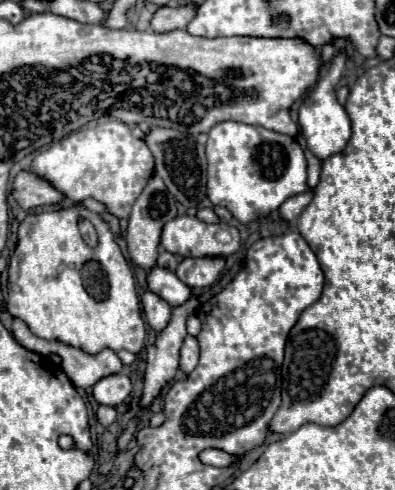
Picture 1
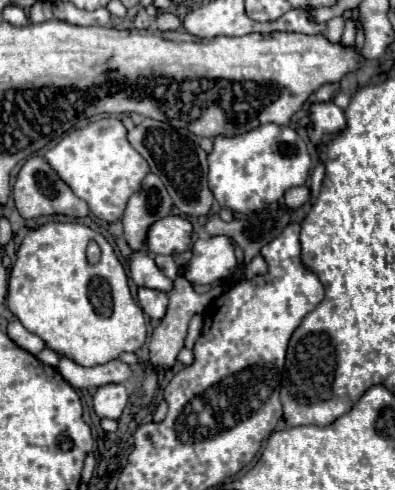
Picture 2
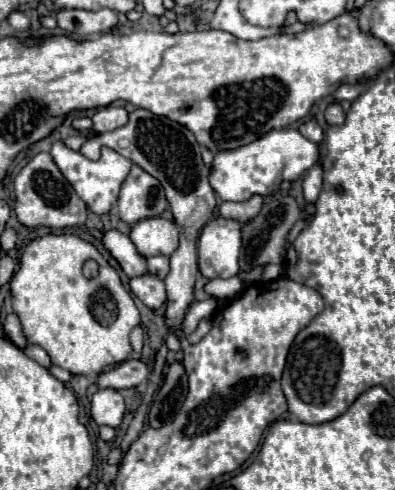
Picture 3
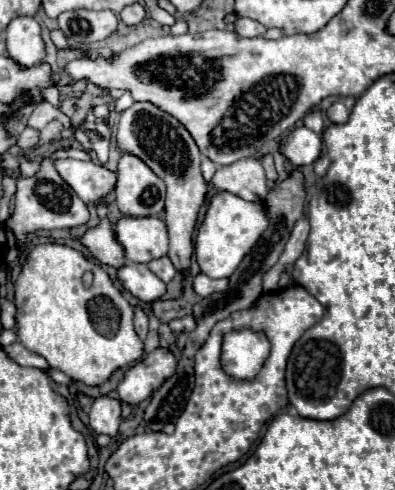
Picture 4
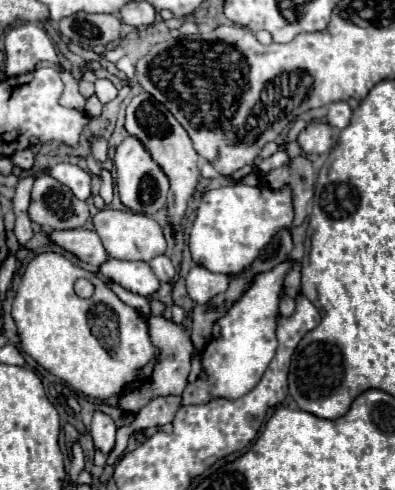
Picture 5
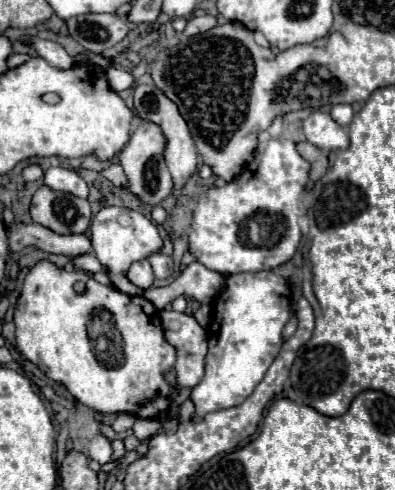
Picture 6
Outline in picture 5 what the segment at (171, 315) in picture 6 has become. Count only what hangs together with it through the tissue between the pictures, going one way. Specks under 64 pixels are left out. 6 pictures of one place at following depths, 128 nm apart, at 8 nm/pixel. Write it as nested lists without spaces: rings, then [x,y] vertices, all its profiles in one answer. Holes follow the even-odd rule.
[[[150,316],[148,330],[150,330],[152,344],[160,350],[158,364],[154,368],[152,378],[148,382],[144,382],[142,388],[126,390],[120,396],[120,408],[130,410],[130,412],[138,412],[142,406],[146,406],[152,398],[158,398],[158,396],[180,396],[184,392],[184,388],[188,386],[188,374],[190,374],[190,364],[192,364],[192,354],[194,354],[188,330],[182,324],[176,324],[164,316]]]

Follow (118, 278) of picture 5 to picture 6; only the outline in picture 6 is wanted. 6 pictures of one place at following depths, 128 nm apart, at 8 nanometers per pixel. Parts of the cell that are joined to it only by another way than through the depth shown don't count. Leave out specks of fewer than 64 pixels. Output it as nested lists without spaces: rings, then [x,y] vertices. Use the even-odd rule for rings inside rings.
[[[88,252],[88,256],[72,256],[70,262],[74,264],[74,268],[78,268],[78,270],[86,270],[86,272],[90,272],[90,274],[94,274],[94,272],[102,272],[102,270],[104,270],[102,264],[96,260],[96,256],[94,256],[92,252]],[[146,258],[134,262],[134,264],[130,266],[130,270],[128,270],[128,278],[130,278],[138,288],[142,288],[142,290],[150,288],[152,282],[154,282],[154,272],[152,272],[150,262],[148,262]]]

